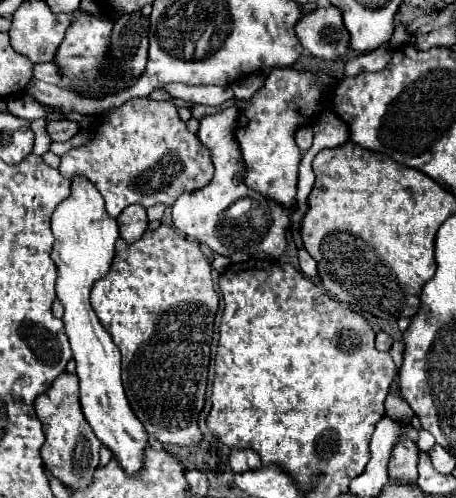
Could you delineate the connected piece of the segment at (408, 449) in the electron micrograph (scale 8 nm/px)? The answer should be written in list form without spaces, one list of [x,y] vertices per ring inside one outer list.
[[[413,440],[397,442],[393,448],[393,456],[389,462],[389,476],[399,482],[415,482],[417,480],[417,446]]]

